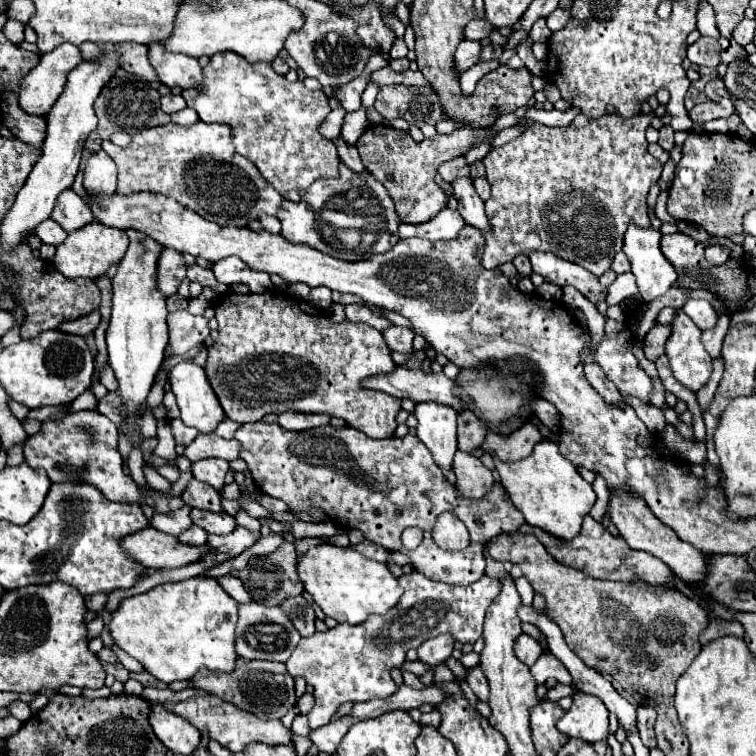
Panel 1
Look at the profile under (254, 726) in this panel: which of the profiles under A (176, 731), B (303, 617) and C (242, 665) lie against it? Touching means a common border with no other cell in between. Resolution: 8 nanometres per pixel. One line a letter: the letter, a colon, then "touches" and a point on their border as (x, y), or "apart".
A: touches (184, 717)
B: apart
C: touches (243, 709)

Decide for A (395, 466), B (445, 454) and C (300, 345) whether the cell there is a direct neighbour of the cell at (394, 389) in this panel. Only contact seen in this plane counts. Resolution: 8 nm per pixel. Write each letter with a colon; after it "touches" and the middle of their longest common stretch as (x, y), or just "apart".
A: apart
B: touches (439, 403)
C: touches (379, 390)

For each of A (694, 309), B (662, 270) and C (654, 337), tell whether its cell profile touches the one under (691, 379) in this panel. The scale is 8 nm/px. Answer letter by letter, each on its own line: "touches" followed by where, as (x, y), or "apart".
A: touches (691, 319)
B: apart
C: touches (667, 339)

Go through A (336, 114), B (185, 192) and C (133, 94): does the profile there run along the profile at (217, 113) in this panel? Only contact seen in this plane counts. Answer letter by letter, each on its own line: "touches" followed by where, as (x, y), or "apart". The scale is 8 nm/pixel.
A: touches (319, 125)
B: touches (244, 156)
C: apart

